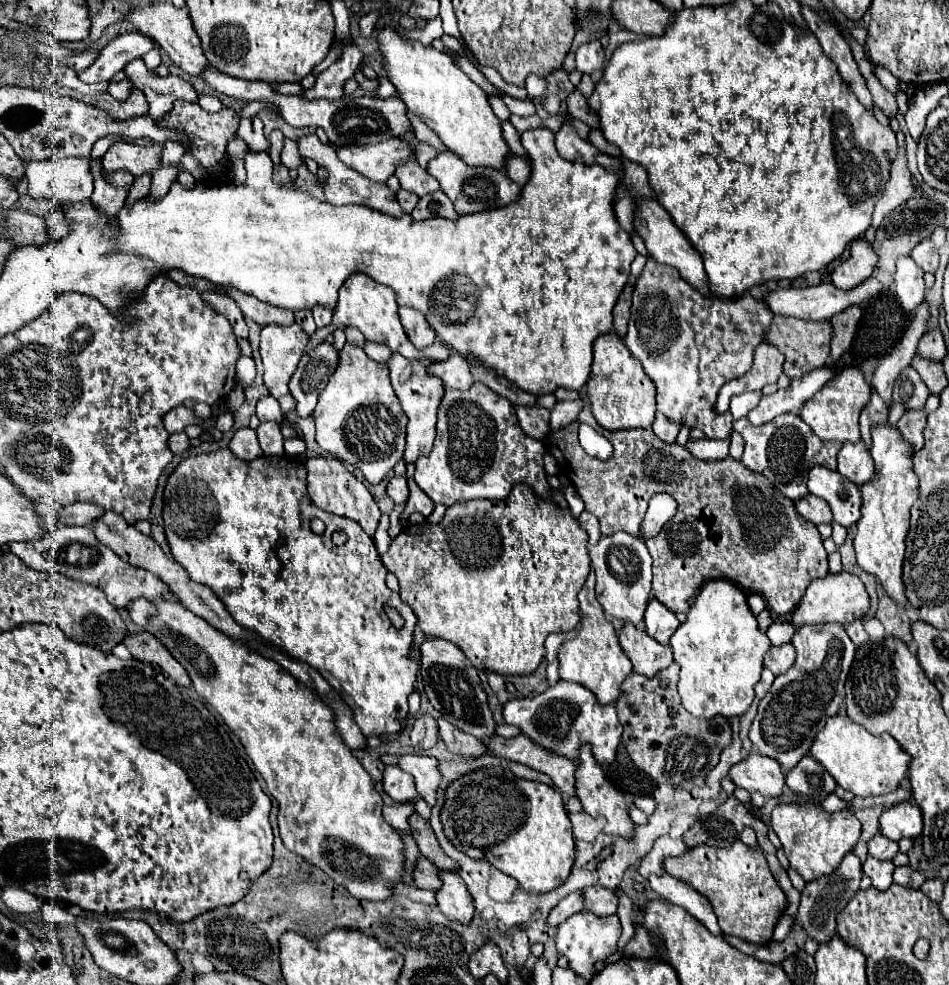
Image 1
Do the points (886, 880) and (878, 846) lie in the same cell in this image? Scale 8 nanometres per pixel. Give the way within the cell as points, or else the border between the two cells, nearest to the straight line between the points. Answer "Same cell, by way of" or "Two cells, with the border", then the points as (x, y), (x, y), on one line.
Two cells, with the border (868, 855), (874, 856), (879, 860), (893, 861)

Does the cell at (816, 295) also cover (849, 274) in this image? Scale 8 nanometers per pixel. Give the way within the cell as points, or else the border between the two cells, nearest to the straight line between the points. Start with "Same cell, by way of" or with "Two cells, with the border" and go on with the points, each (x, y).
Two cells, with the border (832, 283), (835, 286), (837, 286), (837, 288), (847, 291), (852, 290), (852, 287), (859, 286), (859, 284), (865, 282), (865, 280), (874, 277)

